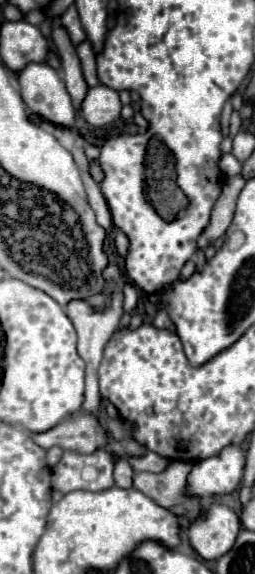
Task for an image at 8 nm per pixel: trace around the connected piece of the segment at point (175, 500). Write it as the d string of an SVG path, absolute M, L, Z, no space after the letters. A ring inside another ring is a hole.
M173 461L163 473L135 473L133 487L175 513L191 515L197 509L197 501L183 497L183 489L187 483L185 479L189 471L189 463Z

